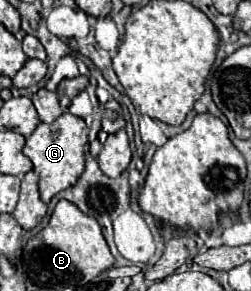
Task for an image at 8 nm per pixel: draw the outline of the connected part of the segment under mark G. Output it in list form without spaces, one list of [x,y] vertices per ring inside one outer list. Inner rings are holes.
[[[61,114],[51,124],[39,124],[35,132],[27,138],[23,146],[23,154],[31,158],[33,170],[39,174],[39,192],[41,200],[49,202],[57,192],[71,188],[75,180],[83,174],[83,162],[85,162],[85,148],[87,148],[87,134],[89,128],[83,122],[83,118],[73,114]]]

